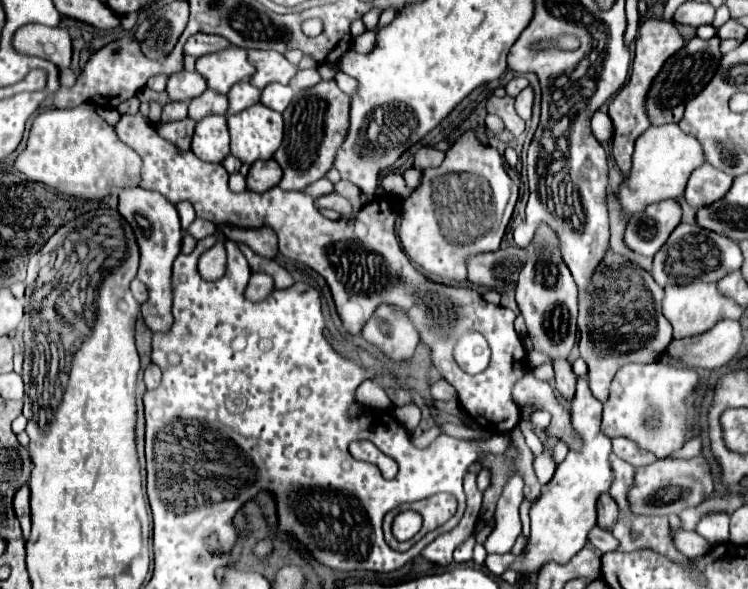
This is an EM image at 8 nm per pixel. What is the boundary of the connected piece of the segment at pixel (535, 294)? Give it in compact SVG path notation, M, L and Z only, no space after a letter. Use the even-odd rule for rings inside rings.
M547 225L539 227L527 251L529 259L517 281L517 307L525 319L533 349L549 359L563 359L577 339L577 285L555 245L555 233Z

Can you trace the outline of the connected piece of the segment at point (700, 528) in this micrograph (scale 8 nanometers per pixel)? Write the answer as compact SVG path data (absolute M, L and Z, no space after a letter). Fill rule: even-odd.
M709 513L703 515L695 527L695 531L705 537L711 545L719 545L727 541L727 513Z

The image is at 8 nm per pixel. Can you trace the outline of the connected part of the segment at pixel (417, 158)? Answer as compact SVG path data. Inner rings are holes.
M421 147L414 156L414 167L417 167L419 171L427 169L427 167L437 167L441 161L443 161L445 153L439 151L439 149L433 149L433 147Z

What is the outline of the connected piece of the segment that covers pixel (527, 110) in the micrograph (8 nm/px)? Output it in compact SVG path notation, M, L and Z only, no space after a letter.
M527 87L515 97L515 109L517 109L519 117L529 121L531 119L531 107L533 107L533 89Z

